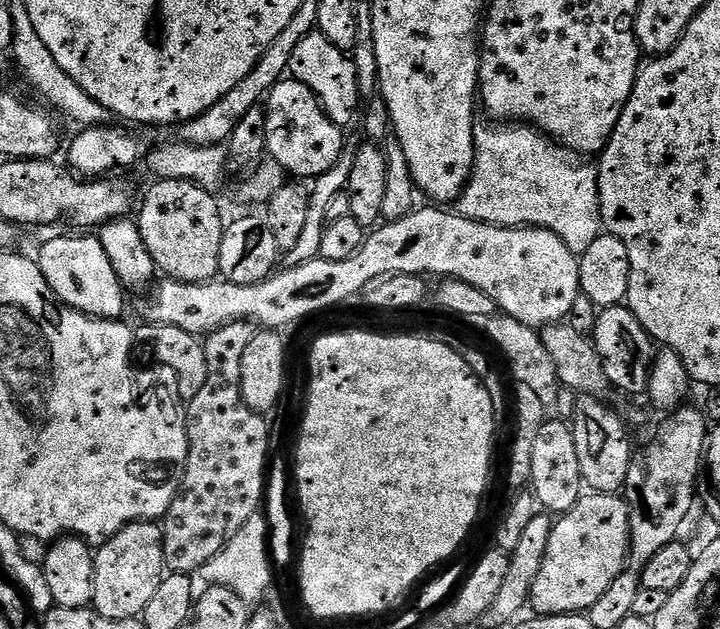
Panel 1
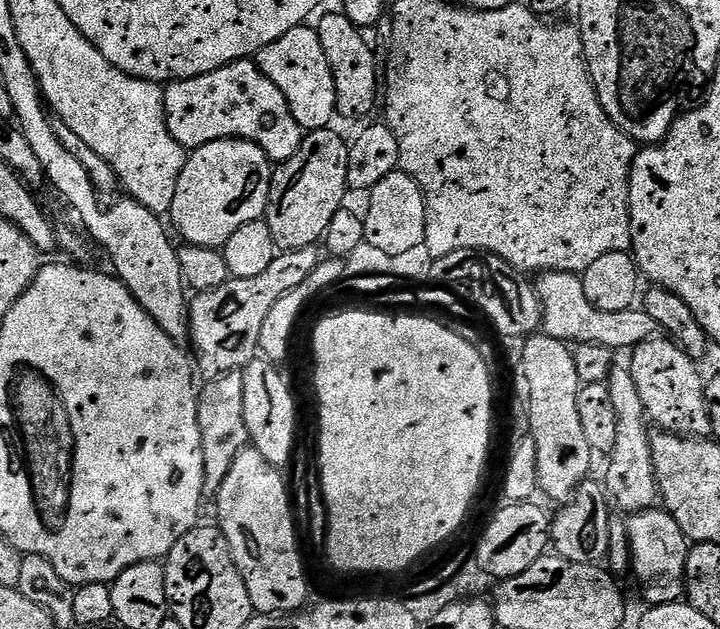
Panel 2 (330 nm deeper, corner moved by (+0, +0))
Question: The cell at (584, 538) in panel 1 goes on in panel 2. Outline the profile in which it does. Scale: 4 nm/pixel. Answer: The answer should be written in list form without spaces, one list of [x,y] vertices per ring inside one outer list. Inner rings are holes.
[[[653,506],[645,508],[643,512],[635,513],[628,521],[628,541],[632,544],[632,567],[631,575],[636,575],[644,583],[644,592],[648,595],[648,604],[677,603],[686,592],[686,562],[688,561],[688,549],[690,541],[685,536],[678,522],[667,510],[661,510]]]

